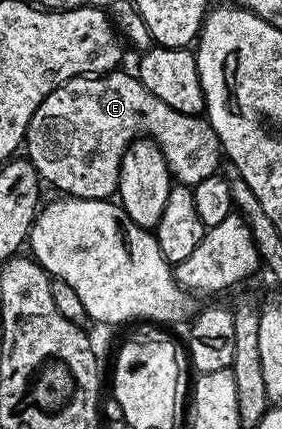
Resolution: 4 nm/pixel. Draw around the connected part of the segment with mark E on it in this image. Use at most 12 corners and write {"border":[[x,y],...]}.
{"border":[[124,71],[74,77],[29,119],[25,157],[81,201],[116,196],[132,141],[172,178],[220,172],[202,116]]}

